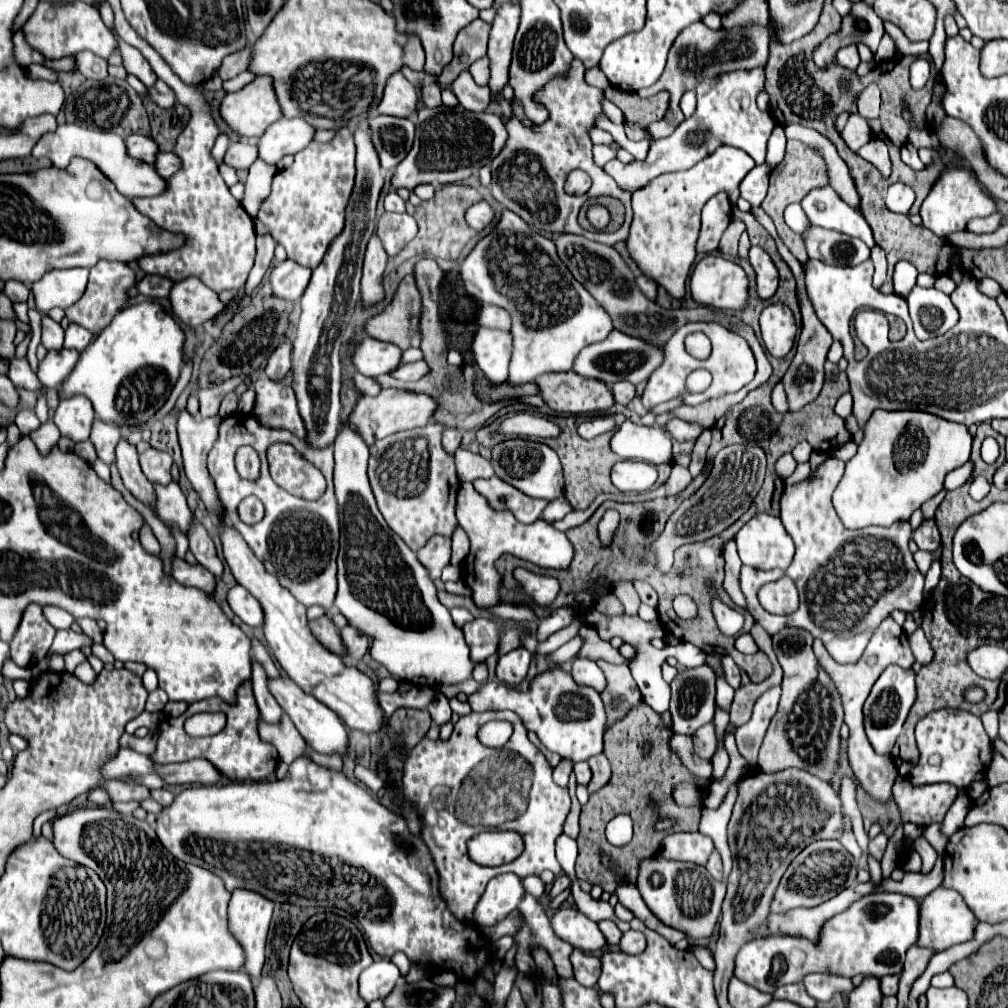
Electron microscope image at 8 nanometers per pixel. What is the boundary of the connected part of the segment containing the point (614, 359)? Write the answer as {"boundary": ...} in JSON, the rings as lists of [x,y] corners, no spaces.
{"boundary":[[[613,330],[603,342],[595,342],[591,346],[587,346],[575,360],[573,370],[589,376],[589,378],[599,378],[603,382],[615,384],[619,380],[627,380],[631,384],[639,384],[643,380],[647,380],[661,364],[665,358],[665,348],[663,346],[655,346],[651,342],[639,340],[639,338],[631,338],[619,330]]]}

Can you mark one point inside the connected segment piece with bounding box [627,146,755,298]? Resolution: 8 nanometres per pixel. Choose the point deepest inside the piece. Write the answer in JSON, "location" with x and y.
{"location":[667,219]}

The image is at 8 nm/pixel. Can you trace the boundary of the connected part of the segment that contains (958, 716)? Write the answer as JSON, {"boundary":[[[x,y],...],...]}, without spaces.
{"boundary":[[[943,708],[927,714],[917,724],[915,736],[921,760],[917,762],[917,766],[913,766],[907,778],[915,786],[949,782],[955,784],[959,790],[965,790],[973,782],[985,780],[987,766],[991,764],[991,738],[987,736],[979,716],[957,708]]]}

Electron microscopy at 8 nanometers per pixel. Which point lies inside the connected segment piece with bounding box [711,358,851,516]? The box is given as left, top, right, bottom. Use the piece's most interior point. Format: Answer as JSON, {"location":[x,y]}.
{"location":[754,421]}

